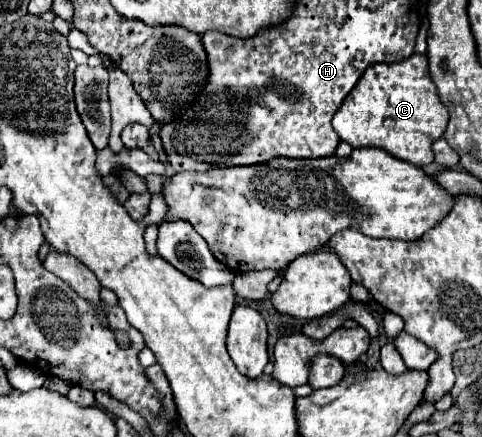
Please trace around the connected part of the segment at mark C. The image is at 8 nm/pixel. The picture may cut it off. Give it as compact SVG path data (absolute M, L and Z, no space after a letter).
M412 54L396 64L370 66L332 118L336 134L352 148L382 148L394 158L416 166L432 162L432 142L444 134L446 124L448 110L430 80L424 54Z

